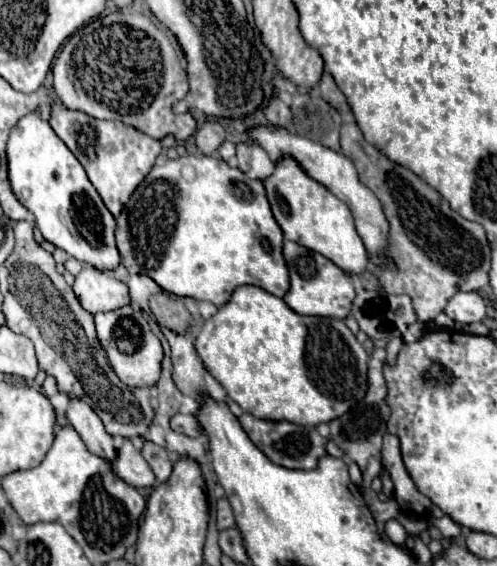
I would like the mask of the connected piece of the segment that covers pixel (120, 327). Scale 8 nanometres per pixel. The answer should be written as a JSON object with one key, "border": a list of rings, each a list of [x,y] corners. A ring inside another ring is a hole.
{"border":[[[123,306],[119,310],[99,312],[95,314],[95,326],[97,326],[99,344],[105,350],[111,368],[115,370],[115,374],[119,376],[123,384],[133,386],[133,388],[157,384],[161,376],[163,348],[161,348],[159,338],[149,328],[141,310],[135,310],[133,306]]]}

